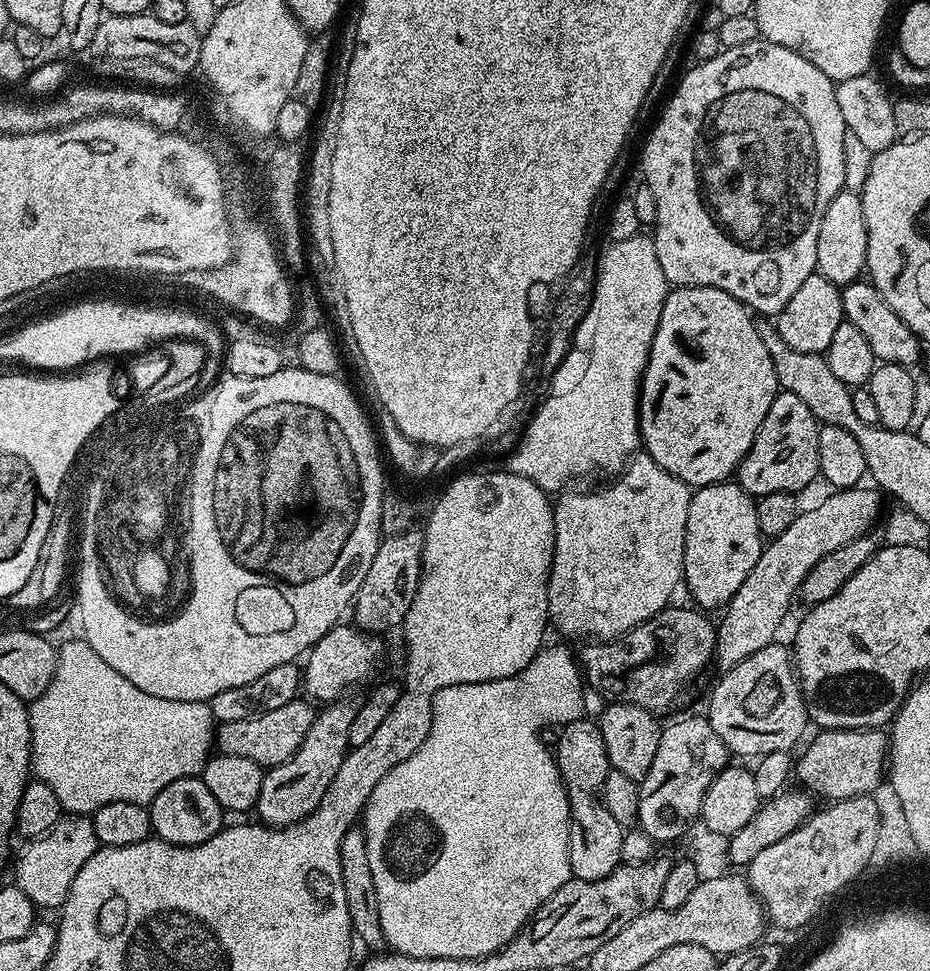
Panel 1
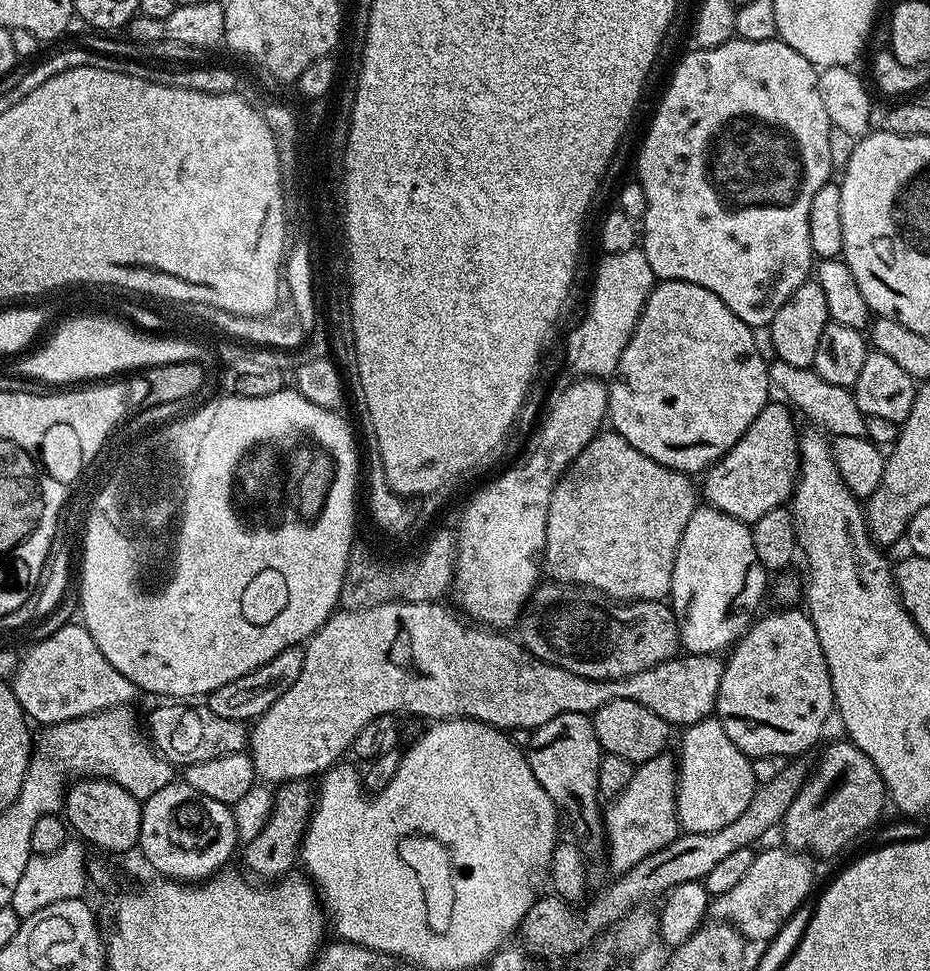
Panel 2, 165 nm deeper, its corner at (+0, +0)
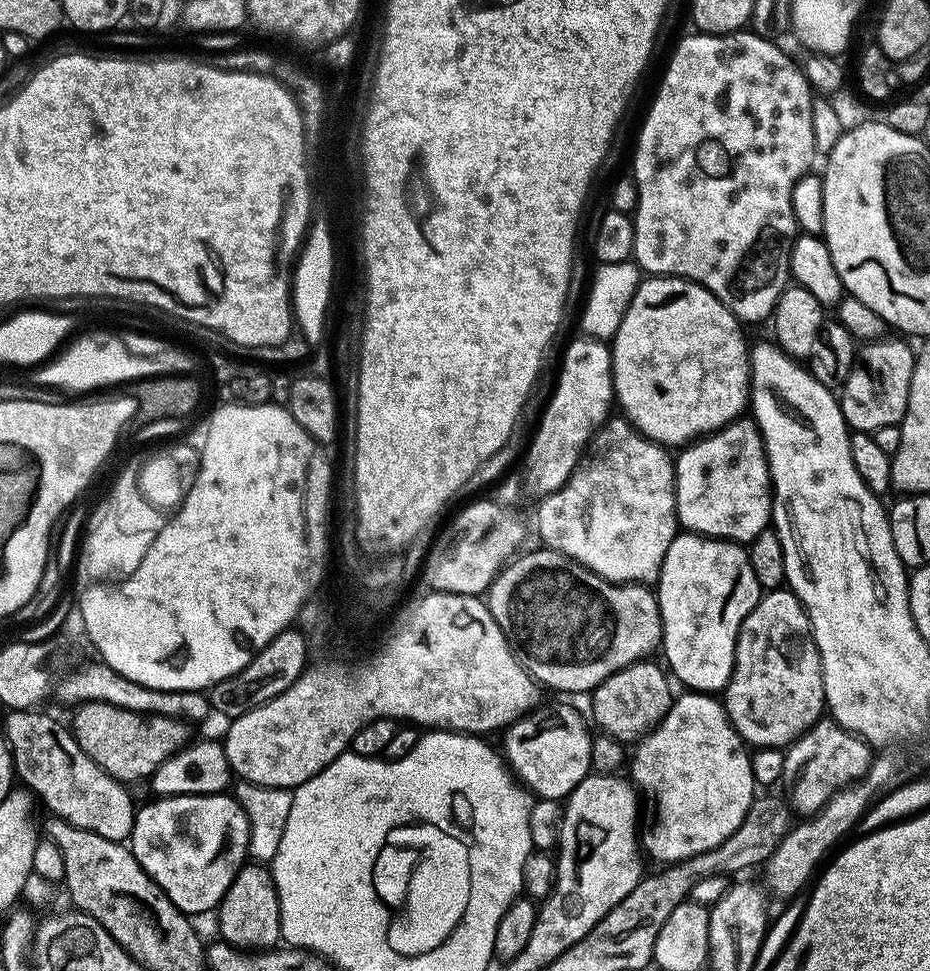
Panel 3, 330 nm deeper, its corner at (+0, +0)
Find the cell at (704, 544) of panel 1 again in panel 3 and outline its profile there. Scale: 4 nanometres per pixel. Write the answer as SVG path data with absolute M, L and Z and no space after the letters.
M681 531L674 542L670 542L670 550L666 550L660 579L656 581L654 591L664 627L662 653L668 659L667 671L675 679L677 676L685 684L685 689L705 694L723 693L736 665L740 627L762 595L758 578L754 578L754 570L748 561L747 547L734 540L713 540L711 536Z

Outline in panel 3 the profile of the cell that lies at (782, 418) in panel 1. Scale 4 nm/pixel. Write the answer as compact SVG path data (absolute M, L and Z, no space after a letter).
M737 418L732 421L732 423L725 426L725 428L719 428L717 432L713 432L687 446L681 447L679 449L680 457L677 455L675 457L674 463L676 466L676 518L679 527L685 532L694 532L697 536L711 536L713 540L734 540L737 544L747 545L754 538L758 538L758 534L762 534L768 527L772 518L772 479L768 473L768 459L764 453L764 443L760 437L760 431L756 429L756 421L751 418Z

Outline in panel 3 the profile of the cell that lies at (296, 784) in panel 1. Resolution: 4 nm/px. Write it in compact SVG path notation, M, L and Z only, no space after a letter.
M248 862L230 882L230 890L221 898L219 939L241 950L272 950L281 943L280 907L271 871L263 863Z

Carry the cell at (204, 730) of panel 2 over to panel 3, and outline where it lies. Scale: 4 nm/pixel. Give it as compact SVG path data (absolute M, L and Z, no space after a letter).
M92 698L72 716L70 731L82 750L106 774L132 786L135 780L147 781L166 762L189 743L189 725L169 716L147 716L144 712L122 710L122 706L107 704Z

